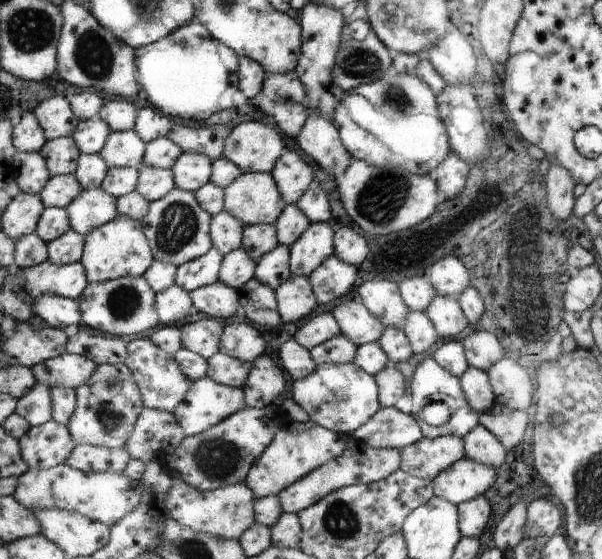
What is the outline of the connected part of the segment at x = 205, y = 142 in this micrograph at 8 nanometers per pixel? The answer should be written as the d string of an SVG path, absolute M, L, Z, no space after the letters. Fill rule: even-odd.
M177 120L171 134L168 135L176 145L180 145L188 153L204 153L212 161L223 157L225 137L230 128L225 125L202 125L190 127L181 120Z

